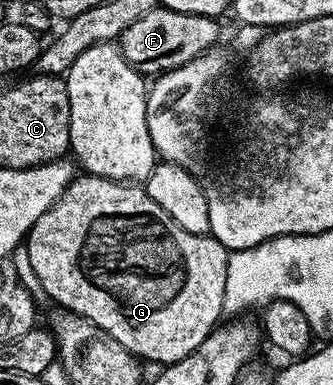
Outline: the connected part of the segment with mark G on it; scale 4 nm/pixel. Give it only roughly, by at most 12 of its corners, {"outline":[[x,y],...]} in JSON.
{"outline":[[78,174],[27,236],[46,296],[142,361],[218,326],[230,252]]}

